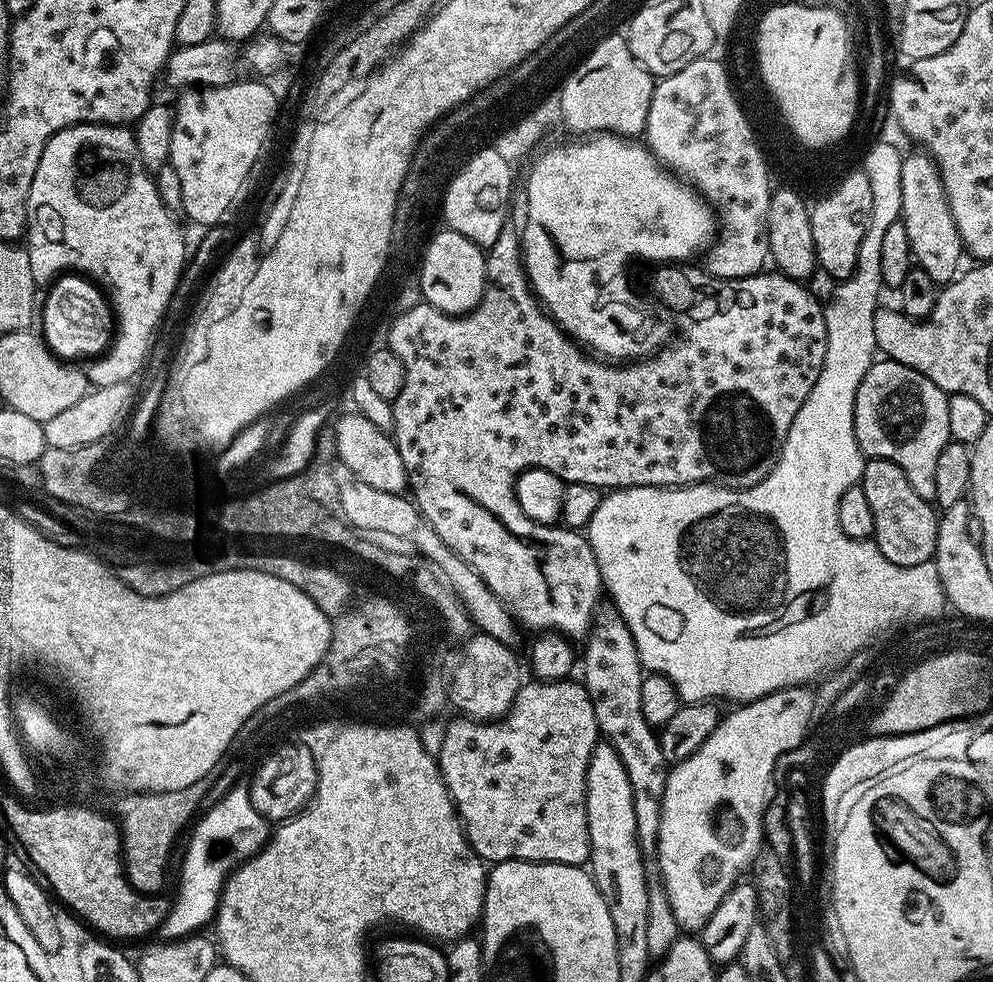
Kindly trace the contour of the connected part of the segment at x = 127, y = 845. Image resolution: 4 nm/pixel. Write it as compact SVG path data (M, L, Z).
M202 779L192 786L182 790L148 793L125 793L126 801L119 797L115 801L114 812L122 838L123 867L126 878L138 892L145 895L157 895L166 880L165 872L172 846L197 810L200 802L205 798L210 780Z

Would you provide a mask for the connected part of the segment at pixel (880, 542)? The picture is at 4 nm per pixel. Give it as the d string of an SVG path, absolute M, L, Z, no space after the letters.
M872 458L865 463L859 485L864 489L866 502L870 502L870 511L874 513L874 543L878 546L878 550L882 550L882 554L886 554L886 558L894 562L897 568L919 569L927 560L929 563L936 555L938 512L929 501L914 494L914 486L910 486L906 474L902 474L902 470L894 466L894 462Z

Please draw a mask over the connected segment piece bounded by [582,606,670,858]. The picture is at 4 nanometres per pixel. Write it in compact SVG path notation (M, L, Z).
M611 606L605 607L597 615L583 644L582 683L590 694L601 737L614 746L618 758L622 758L622 766L626 766L626 778L630 778L630 790L634 798L636 841L641 854L645 858L652 858L655 857L658 846L658 822L662 822L662 794L666 790L670 765L660 745L657 729L648 724L642 714L642 682L646 672L638 658L638 646L634 646L628 623Z

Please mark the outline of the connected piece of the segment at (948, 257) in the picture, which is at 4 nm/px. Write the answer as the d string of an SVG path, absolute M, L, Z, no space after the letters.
M912 150L902 162L902 210L901 217L906 226L906 238L910 238L910 250L915 267L926 270L937 286L952 283L960 268L960 256L965 255L964 244L950 214L950 202L946 198L940 171L931 156L923 150Z

